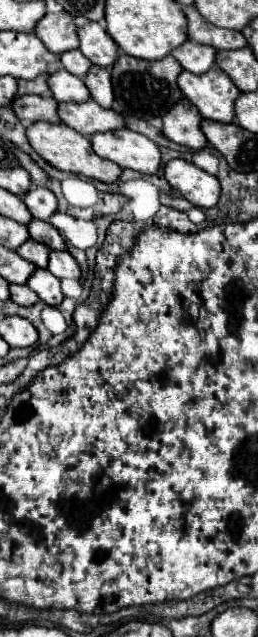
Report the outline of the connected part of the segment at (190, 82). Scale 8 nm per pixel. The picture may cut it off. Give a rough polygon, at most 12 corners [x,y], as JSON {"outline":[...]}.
{"outline":[[218,67],[182,71],[178,87],[202,119],[234,123],[240,91]]}

